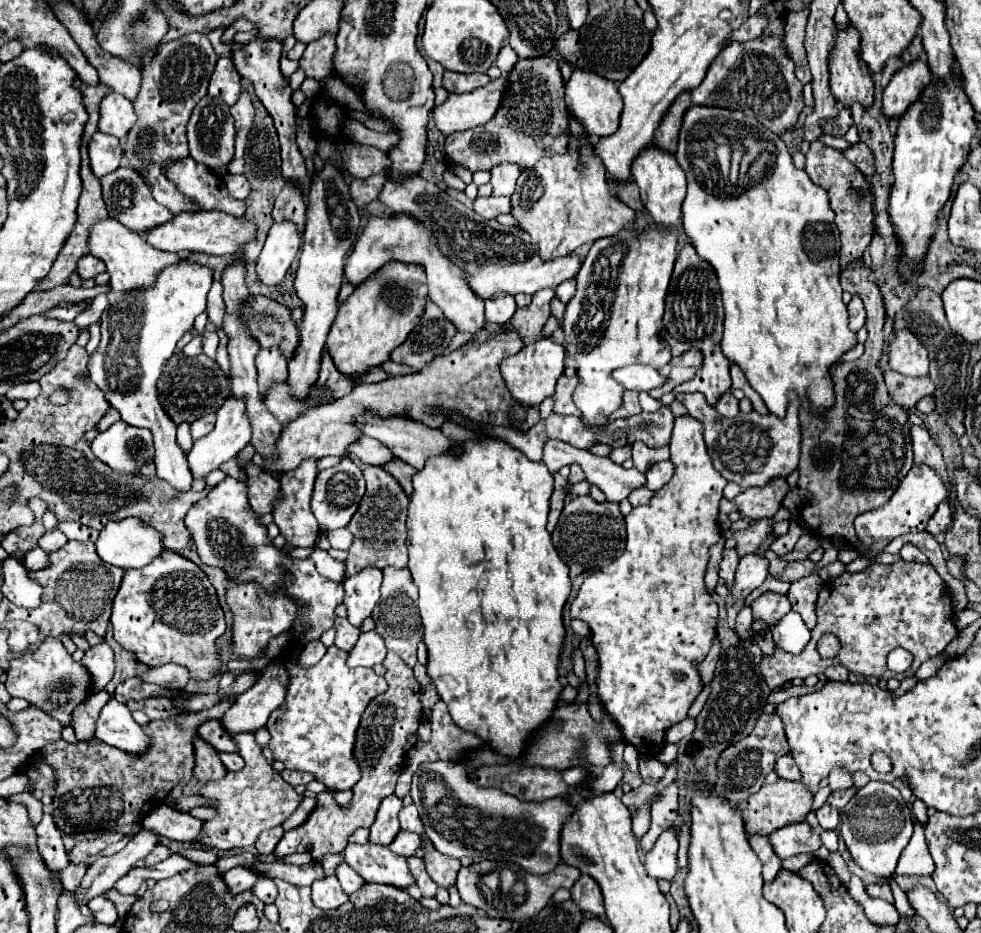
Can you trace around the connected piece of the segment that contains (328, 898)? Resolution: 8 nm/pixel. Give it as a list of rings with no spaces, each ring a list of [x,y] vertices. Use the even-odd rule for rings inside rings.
[[[326,877],[320,881],[312,883],[312,901],[316,907],[328,911],[328,909],[338,909],[342,903],[346,903],[350,897],[342,891],[338,879]]]

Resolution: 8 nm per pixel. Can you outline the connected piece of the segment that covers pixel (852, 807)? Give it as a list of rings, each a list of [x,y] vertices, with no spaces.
[[[870,781],[856,795],[842,811],[842,839],[852,855],[852,859],[868,873],[878,877],[888,877],[894,873],[898,857],[902,849],[908,845],[912,837],[912,809],[902,799],[900,791],[894,789],[890,783]]]

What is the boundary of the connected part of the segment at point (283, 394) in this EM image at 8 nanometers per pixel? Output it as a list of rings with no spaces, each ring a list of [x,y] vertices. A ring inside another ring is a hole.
[[[276,383],[270,391],[270,395],[266,397],[266,407],[268,411],[282,423],[290,423],[294,421],[300,413],[304,413],[306,409],[314,407],[314,405],[322,405],[322,389],[314,387],[312,395],[306,401],[296,401],[290,397],[290,387],[288,383]]]

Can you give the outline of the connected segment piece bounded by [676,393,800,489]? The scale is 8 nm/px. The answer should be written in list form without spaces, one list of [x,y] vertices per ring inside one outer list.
[[[678,393],[676,399],[684,403],[688,413],[704,425],[704,441],[708,453],[714,461],[714,467],[724,479],[734,481],[742,487],[764,487],[774,477],[788,477],[800,459],[800,423],[798,423],[798,401],[796,393],[790,393],[792,401],[784,419],[776,415],[758,415],[752,411],[750,415],[736,415],[734,419],[722,419],[714,407],[702,399],[698,393]]]

